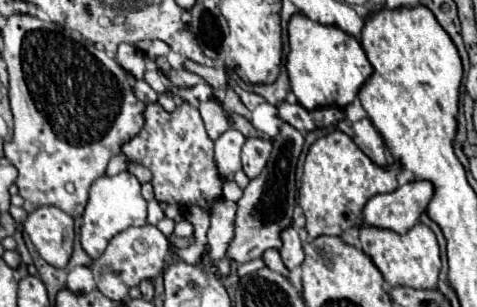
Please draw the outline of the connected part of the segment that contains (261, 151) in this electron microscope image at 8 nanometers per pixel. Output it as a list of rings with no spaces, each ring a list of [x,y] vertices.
[[[247,138],[243,152],[241,152],[241,160],[243,160],[243,172],[249,178],[255,178],[261,174],[261,170],[265,168],[267,160],[271,154],[271,140],[265,138]]]

